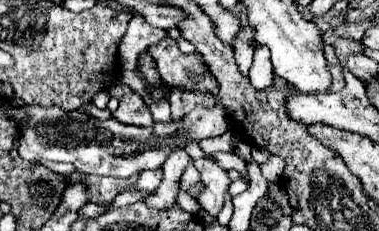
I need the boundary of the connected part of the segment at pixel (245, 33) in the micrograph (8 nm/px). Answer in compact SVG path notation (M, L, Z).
M246 26L240 34L240 42L236 42L236 50L234 50L234 56L236 56L236 64L238 64L238 70L242 72L242 76L248 78L248 70L252 66L252 46L250 46L250 40L252 40L252 28Z

